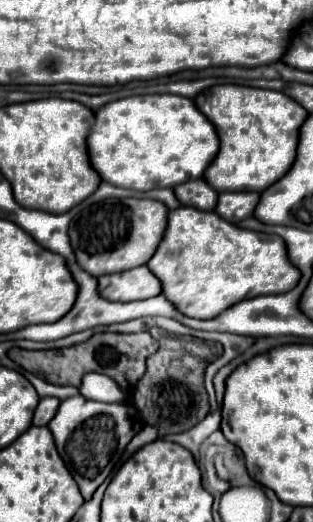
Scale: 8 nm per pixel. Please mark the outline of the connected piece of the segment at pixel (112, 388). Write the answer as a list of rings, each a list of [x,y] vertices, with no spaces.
[[[97,372],[85,374],[79,392],[87,400],[107,402],[107,404],[119,404],[119,402],[129,400],[129,394],[125,390],[121,390],[119,384],[115,384],[113,378],[105,376],[105,374],[97,374]]]

